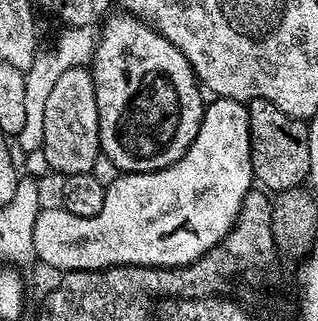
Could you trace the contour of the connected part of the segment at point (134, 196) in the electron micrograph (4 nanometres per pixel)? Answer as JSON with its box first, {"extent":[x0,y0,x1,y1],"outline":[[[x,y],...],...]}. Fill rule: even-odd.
{"extent":[38,98,254,274],"outline":[[[216,98],[205,107],[204,121],[200,124],[198,134],[194,138],[194,142],[190,142],[186,154],[182,154],[182,158],[178,158],[178,162],[153,172],[125,172],[117,175],[116,179],[107,184],[106,202],[102,202],[102,210],[98,210],[98,214],[94,214],[94,218],[75,218],[70,211],[66,211],[65,208],[59,206],[53,206],[53,208],[43,207],[38,213],[39,221],[52,221],[48,224],[48,244],[39,247],[38,256],[44,259],[46,267],[57,268],[57,273],[60,274],[70,271],[98,271],[101,268],[117,268],[123,264],[138,266],[139,268],[185,268],[186,265],[195,262],[197,256],[205,256],[211,248],[216,247],[221,240],[226,238],[226,234],[234,226],[236,215],[240,212],[246,194],[252,187],[254,187],[254,177],[252,175],[250,122],[248,121],[247,107],[238,100]]]}

